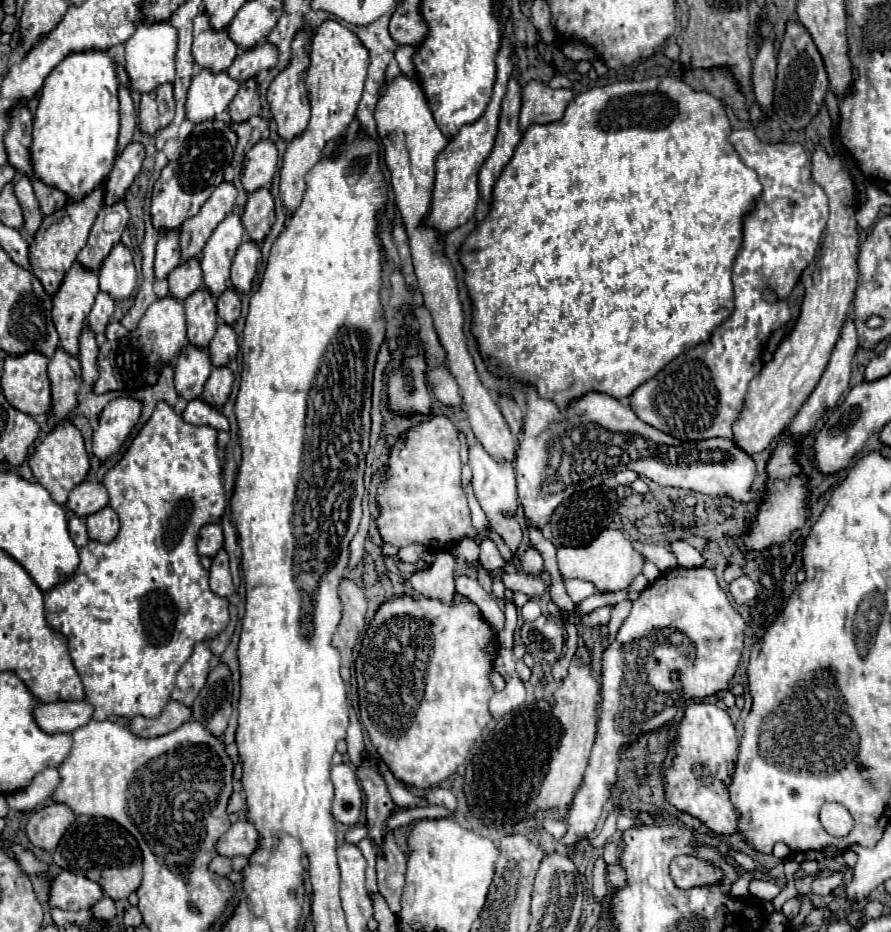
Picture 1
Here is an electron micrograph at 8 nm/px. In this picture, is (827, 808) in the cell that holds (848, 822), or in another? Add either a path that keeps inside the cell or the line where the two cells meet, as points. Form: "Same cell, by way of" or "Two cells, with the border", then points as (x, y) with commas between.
Same cell, by way of (838, 815)

